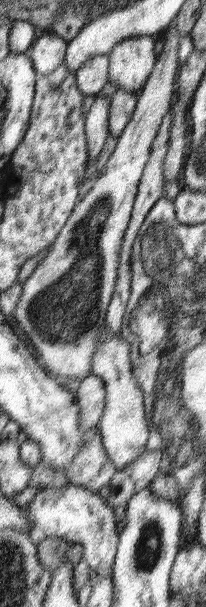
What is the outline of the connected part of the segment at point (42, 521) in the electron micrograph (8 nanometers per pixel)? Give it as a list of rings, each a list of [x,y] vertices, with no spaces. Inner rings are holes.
[[[68,483],[61,489],[43,488],[37,491],[33,501],[27,506],[27,516],[32,522],[30,537],[40,543],[47,537],[57,537],[69,543],[83,545],[82,559],[90,570],[99,576],[112,576],[119,533],[113,515],[113,509],[107,502],[93,491],[75,484]]]

